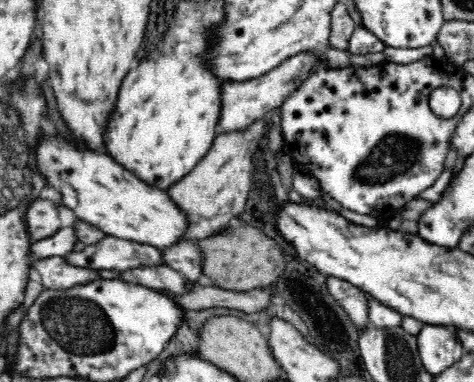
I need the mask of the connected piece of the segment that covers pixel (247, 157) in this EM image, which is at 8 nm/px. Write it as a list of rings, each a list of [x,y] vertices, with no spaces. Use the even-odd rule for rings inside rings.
[[[262,118],[253,122],[247,130],[241,132],[219,132],[206,156],[181,180],[169,187],[169,196],[177,204],[179,209],[187,215],[187,233],[183,240],[201,240],[220,234],[228,230],[237,221],[237,216],[245,210],[247,196],[251,190],[251,171],[253,154],[259,147],[261,139],[264,138],[267,121]]]

